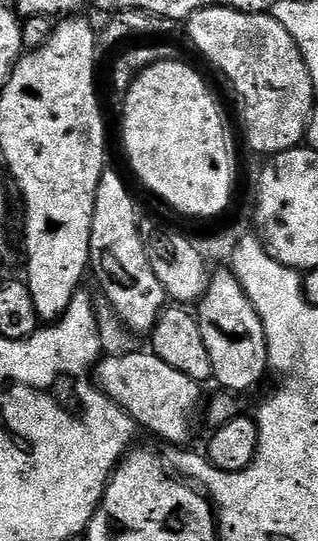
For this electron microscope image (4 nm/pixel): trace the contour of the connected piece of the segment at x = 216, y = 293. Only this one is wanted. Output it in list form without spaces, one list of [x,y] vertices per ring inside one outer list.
[[[233,271],[218,272],[206,281],[206,293],[197,301],[196,315],[200,326],[200,335],[204,338],[204,347],[208,349],[208,358],[212,358],[212,370],[214,371],[213,383],[218,383],[219,389],[228,392],[246,394],[249,388],[254,388],[268,373],[268,350],[266,349],[266,335],[262,319],[256,314],[256,306],[244,294],[244,286],[235,278]]]

